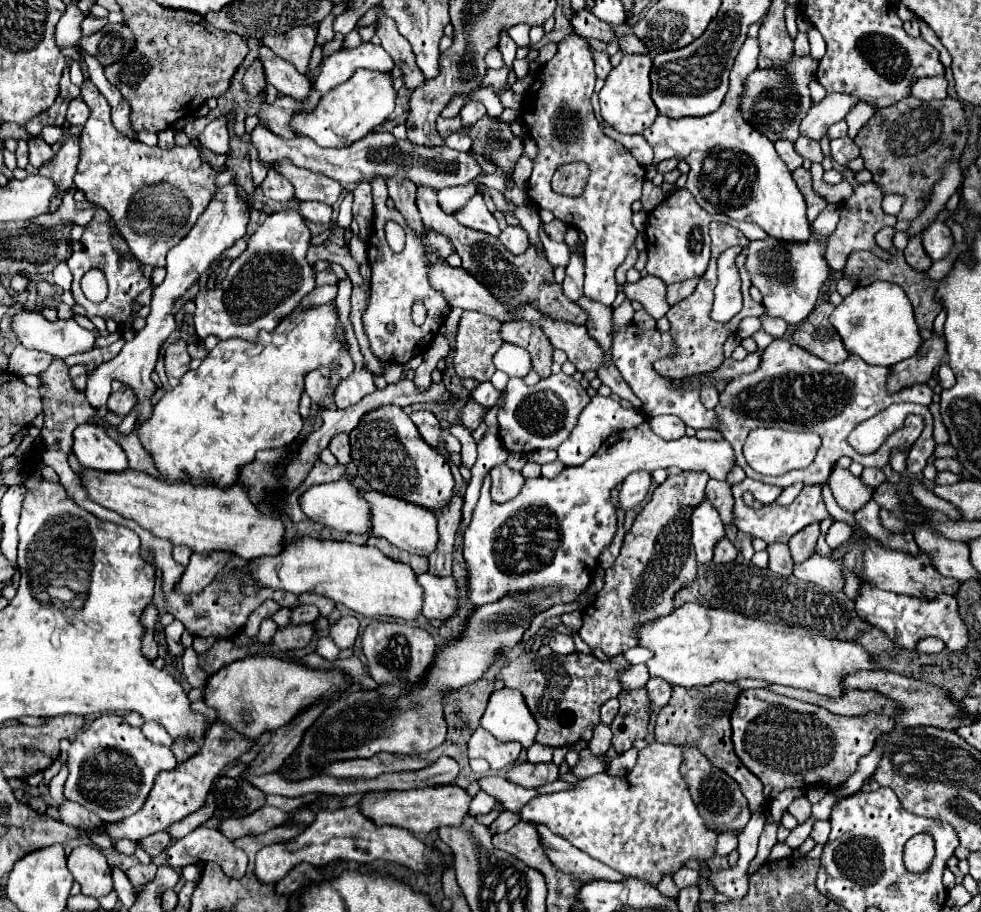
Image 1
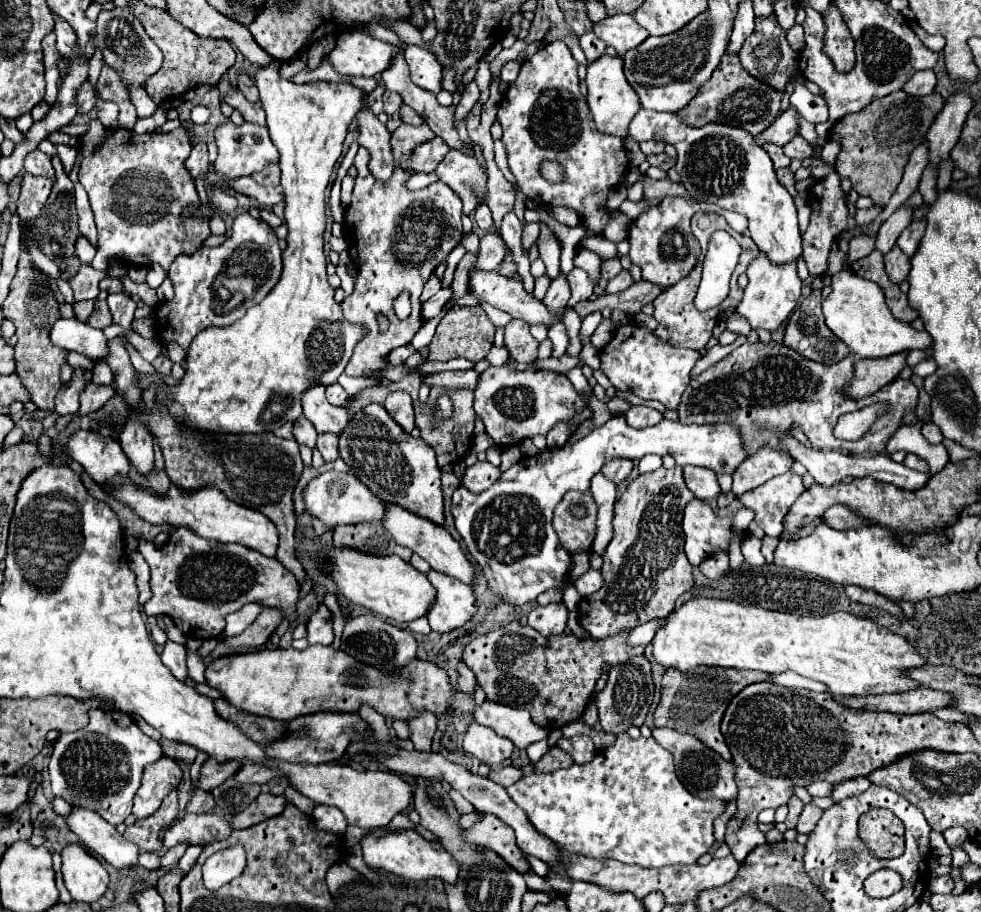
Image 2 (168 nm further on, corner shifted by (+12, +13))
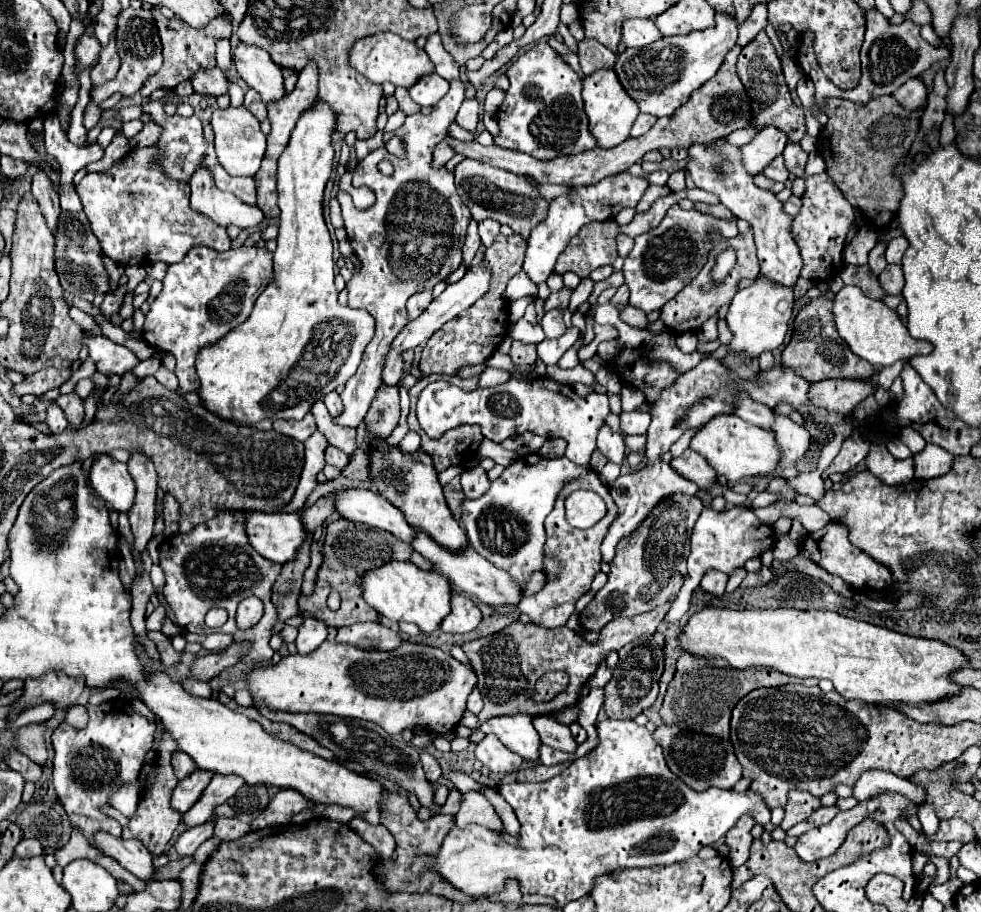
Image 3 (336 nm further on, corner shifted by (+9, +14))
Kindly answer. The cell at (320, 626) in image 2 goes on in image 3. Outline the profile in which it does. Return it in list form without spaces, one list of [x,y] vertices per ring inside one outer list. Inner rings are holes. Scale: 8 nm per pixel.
[[[304,618],[304,622],[298,626],[298,636],[296,636],[296,650],[298,654],[308,654],[316,650],[324,640],[326,640],[326,626],[318,622],[316,618]]]

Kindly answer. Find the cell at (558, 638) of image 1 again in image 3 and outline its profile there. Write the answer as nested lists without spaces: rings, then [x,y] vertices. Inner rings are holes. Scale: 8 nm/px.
[[[590,470],[590,474],[578,478],[576,482],[566,484],[560,490],[560,494],[556,498],[556,506],[550,512],[550,516],[546,518],[546,558],[544,558],[544,568],[542,568],[544,574],[546,574],[546,584],[536,594],[524,596],[518,604],[520,612],[528,614],[534,624],[540,624],[540,626],[546,626],[546,628],[556,628],[556,626],[566,624],[566,620],[574,612],[576,600],[590,590],[590,584],[592,584],[594,576],[600,570],[600,544],[602,544],[610,524],[614,522],[614,518],[618,514],[616,508],[618,506],[614,504],[612,496],[610,496],[610,490],[600,482],[600,478],[594,470]],[[580,488],[598,492],[604,498],[606,506],[608,506],[608,514],[596,526],[592,526],[588,530],[572,528],[568,524],[568,520],[564,518],[564,498],[566,498],[566,494],[574,492],[574,490],[580,490]]]

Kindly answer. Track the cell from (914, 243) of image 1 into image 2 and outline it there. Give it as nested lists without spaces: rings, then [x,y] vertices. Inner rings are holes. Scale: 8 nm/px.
[[[897,245],[885,255],[885,265],[887,265],[887,275],[893,283],[901,283],[911,269],[911,261],[907,259],[907,255],[903,255],[903,251],[899,251]]]

